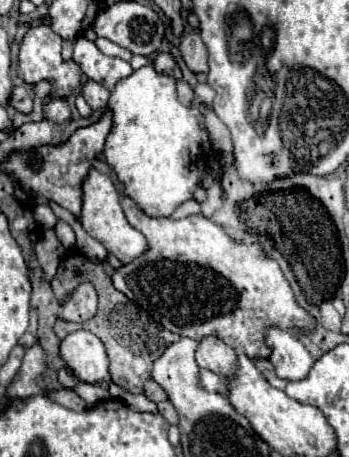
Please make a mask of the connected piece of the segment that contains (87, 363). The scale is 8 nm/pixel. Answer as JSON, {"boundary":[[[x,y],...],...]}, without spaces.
{"boundary":[[[75,331],[61,339],[59,355],[73,371],[73,375],[85,383],[109,379],[109,361],[105,347],[91,331]]]}

